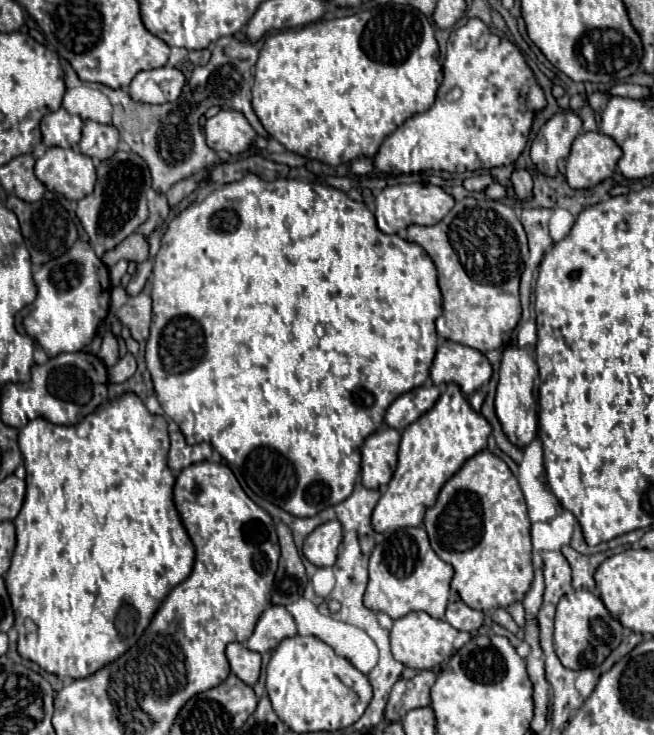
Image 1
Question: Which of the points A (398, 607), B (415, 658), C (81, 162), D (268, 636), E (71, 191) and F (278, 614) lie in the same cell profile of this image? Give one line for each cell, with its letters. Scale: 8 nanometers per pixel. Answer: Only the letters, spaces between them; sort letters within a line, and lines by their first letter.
A
B
C E
D F

